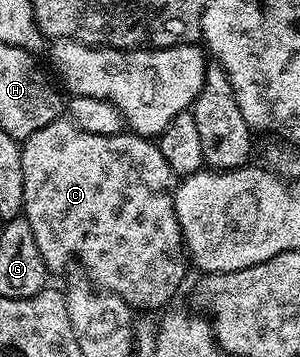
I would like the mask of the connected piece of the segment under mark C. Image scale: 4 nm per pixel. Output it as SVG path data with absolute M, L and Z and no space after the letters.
M68 117L56 118L51 124L39 128L32 136L24 139L21 149L23 160L23 217L31 224L31 232L35 232L35 244L39 244L39 252L45 261L46 271L61 270L72 258L78 258L84 273L94 287L102 291L117 294L130 308L141 310L157 310L170 305L169 297L181 286L185 278L187 255L181 241L179 220L175 216L173 207L173 191L175 189L175 175L173 169L163 160L163 152L156 141L132 132L120 132L113 135L95 135L92 132L81 131Z

